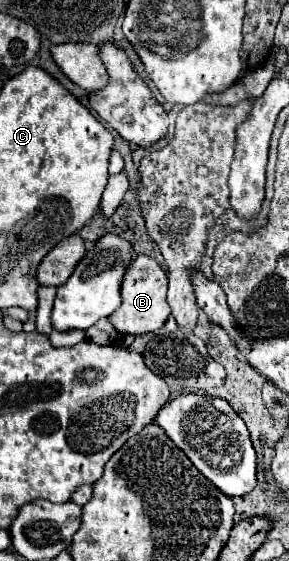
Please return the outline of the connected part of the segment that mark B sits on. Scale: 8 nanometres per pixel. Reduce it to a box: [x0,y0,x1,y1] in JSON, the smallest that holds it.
[108,256,170,336]

